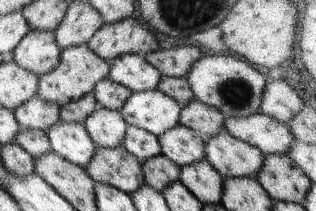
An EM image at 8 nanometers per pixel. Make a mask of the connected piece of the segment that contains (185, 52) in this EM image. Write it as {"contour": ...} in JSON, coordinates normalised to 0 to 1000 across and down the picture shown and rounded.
{"contour":[[[554,223],[551,232],[503,232],[472,251],[456,280],[491,318],[513,360],[589,370],[611,308],[642,270],[623,223]]]}

